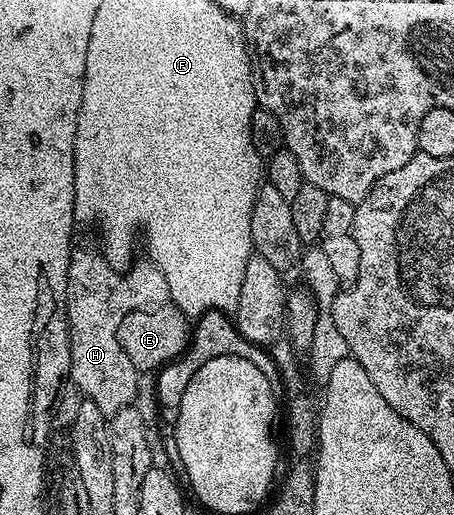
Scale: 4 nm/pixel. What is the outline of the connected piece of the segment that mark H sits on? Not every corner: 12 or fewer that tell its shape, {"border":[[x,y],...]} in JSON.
{"border":[[69,256],[71,383],[106,417],[137,398],[117,336],[170,302],[153,262]]}

